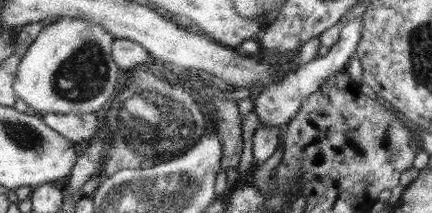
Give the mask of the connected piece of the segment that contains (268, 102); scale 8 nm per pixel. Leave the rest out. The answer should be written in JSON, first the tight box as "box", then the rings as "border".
{"box":[253,17,362,126],"border":[[[356,17],[346,23],[341,30],[339,41],[329,48],[326,56],[317,56],[313,61],[303,65],[297,65],[293,71],[288,71],[281,81],[268,86],[253,100],[253,110],[256,111],[260,120],[259,126],[285,126],[300,110],[302,101],[308,95],[316,92],[316,89],[330,76],[346,70],[350,57],[355,54],[358,43],[361,39],[362,17]]]}

